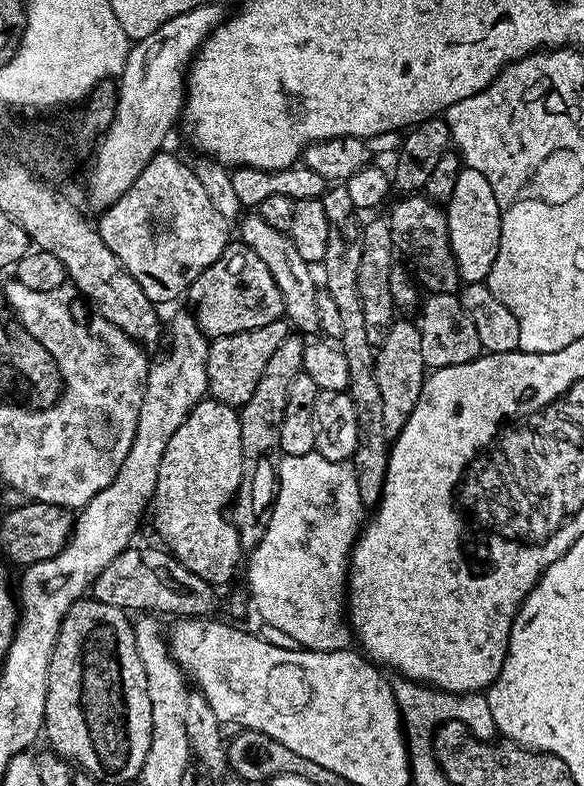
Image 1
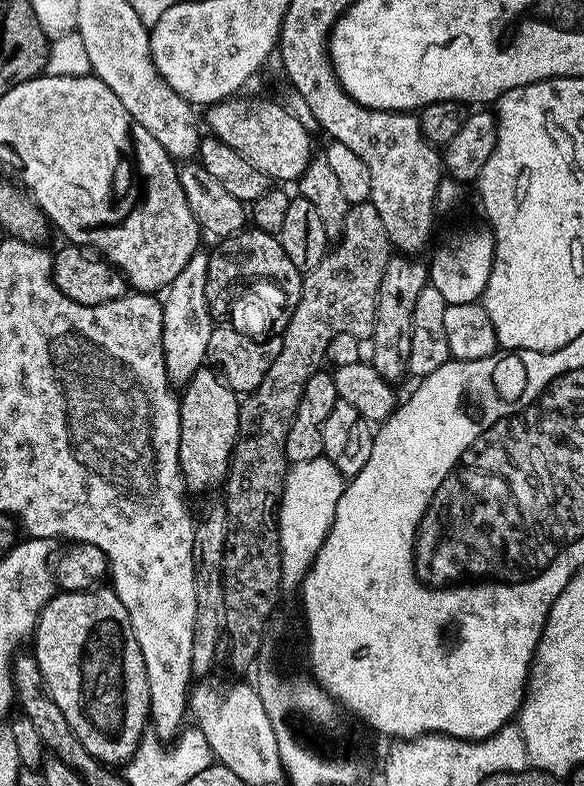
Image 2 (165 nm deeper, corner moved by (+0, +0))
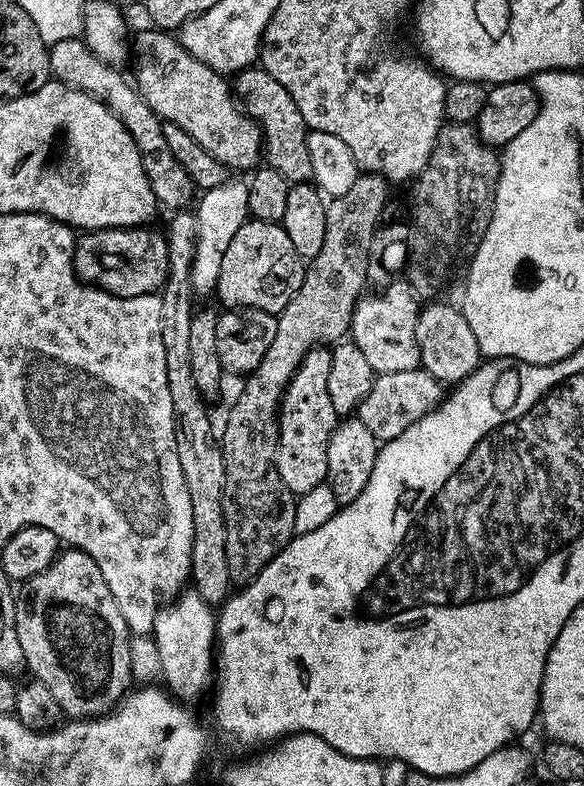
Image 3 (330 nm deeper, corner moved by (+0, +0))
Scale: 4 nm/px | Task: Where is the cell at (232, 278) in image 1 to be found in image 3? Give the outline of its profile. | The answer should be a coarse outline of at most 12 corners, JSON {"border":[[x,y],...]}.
{"border":[[249,219],[215,299],[278,314],[305,261],[283,223]]}

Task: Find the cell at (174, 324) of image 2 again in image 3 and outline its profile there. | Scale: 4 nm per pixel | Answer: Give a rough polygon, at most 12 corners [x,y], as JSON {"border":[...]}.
{"border":[[229,178],[195,205],[190,282],[215,293],[222,258],[249,219],[248,185]]}

